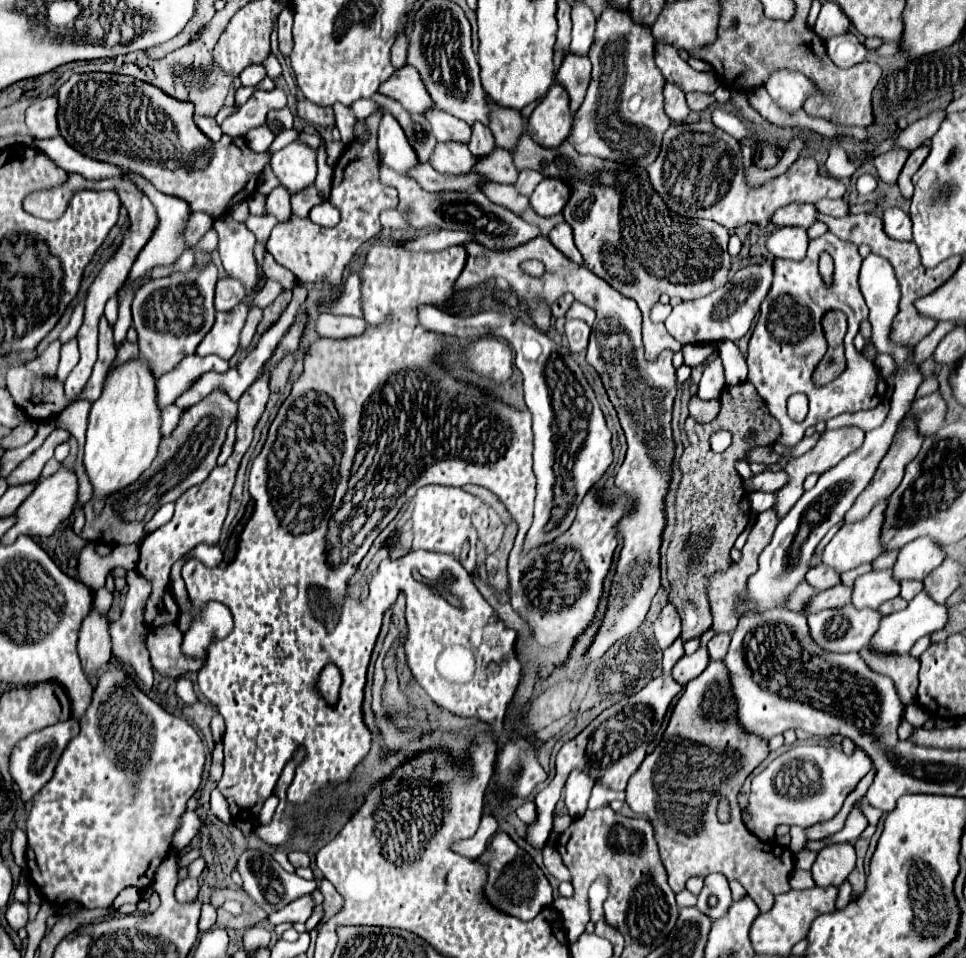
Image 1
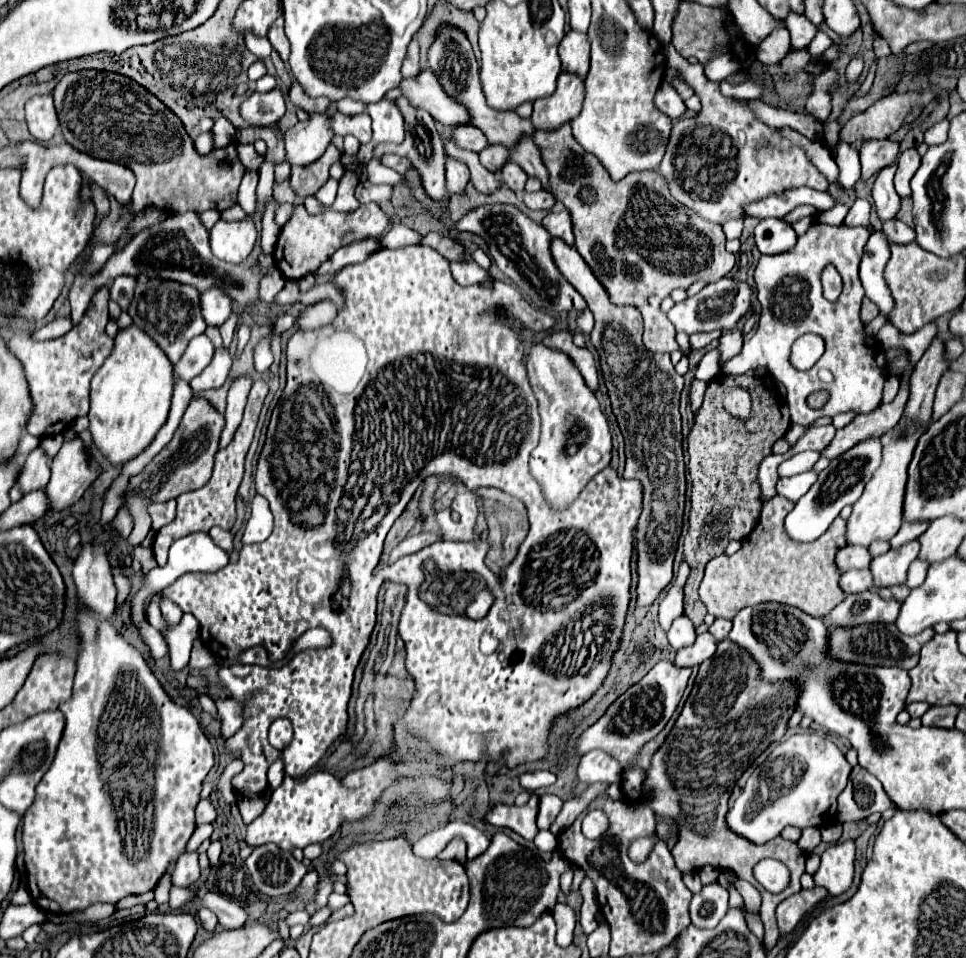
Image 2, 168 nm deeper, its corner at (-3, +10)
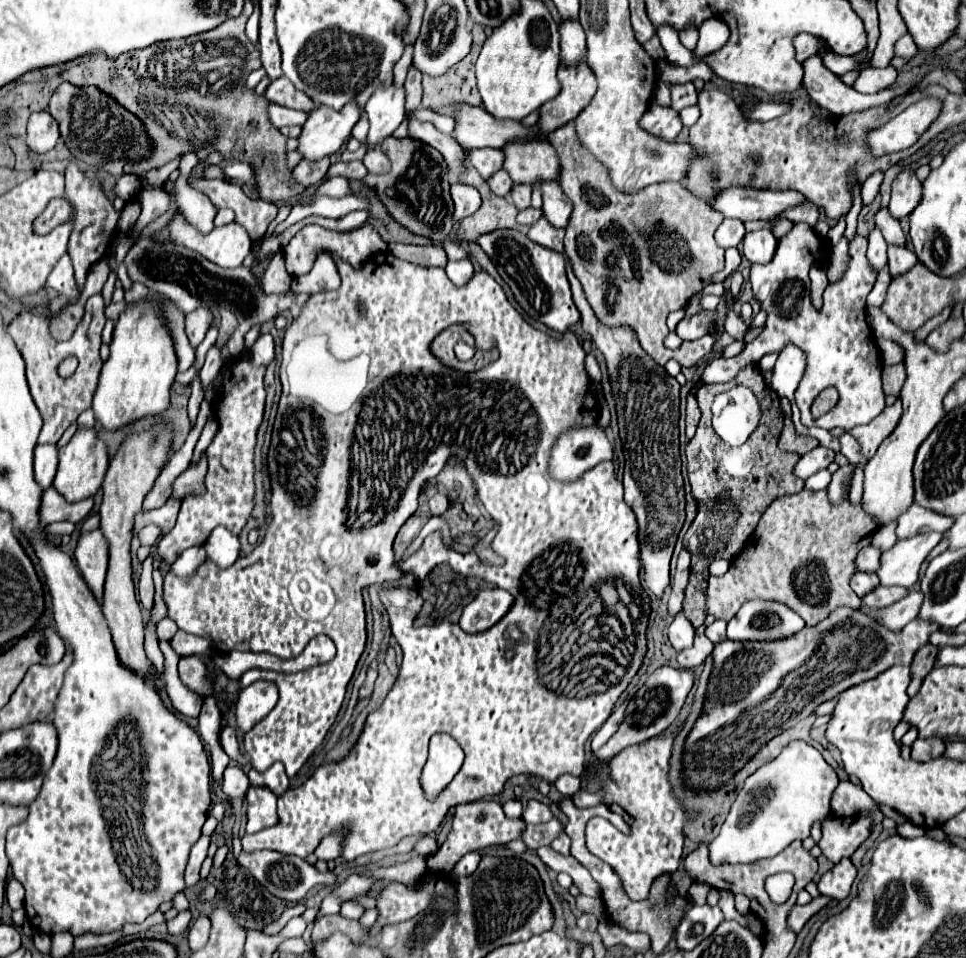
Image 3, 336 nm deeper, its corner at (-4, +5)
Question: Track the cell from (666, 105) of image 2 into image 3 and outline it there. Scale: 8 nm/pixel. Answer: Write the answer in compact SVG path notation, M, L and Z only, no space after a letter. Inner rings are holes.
M657 103L651 105L651 109L643 115L641 127L653 135L659 135L667 141L673 141L679 131L683 129L683 123L679 119L679 113L671 107L659 107Z

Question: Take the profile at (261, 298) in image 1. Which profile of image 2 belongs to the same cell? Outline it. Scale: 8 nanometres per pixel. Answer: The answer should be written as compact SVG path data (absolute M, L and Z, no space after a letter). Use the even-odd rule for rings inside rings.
M232 314L229 319L220 327L220 333L225 348L229 348L232 342L232 334L236 331L236 324L240 314Z

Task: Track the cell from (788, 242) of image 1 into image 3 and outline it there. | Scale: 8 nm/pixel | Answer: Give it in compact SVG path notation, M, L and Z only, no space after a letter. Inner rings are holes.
M761 229L761 231L753 231L753 233L745 233L743 239L743 255L751 261L751 263L769 263L775 255L775 247L777 247L777 239L771 231Z

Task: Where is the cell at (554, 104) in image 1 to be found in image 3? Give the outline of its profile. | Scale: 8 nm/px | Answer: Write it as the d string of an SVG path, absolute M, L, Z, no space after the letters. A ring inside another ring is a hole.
M585 61L575 67L559 67L557 77L561 81L561 93L539 109L537 127L543 129L545 135L573 121L593 99L597 87L595 75Z

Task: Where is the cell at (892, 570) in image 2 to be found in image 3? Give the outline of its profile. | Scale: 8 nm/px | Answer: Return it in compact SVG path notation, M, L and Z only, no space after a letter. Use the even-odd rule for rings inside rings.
M921 533L911 539L897 541L881 555L881 567L877 571L881 585L901 585L909 589L919 579L919 567L939 539L941 533Z

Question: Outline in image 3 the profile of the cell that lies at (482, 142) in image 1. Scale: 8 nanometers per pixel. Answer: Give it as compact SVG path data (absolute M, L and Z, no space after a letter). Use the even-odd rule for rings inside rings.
M499 169L499 171L495 171L495 175L491 175L491 179L487 181L489 183L489 187L491 187L491 191L495 193L495 195L509 195L509 191L511 191L511 177L507 175L507 171L503 171L503 169Z

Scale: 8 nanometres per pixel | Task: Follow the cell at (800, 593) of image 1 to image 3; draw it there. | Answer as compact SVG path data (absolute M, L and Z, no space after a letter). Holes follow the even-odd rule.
M803 489L795 495L779 497L763 513L757 529L747 539L745 549L731 561L731 569L725 575L709 577L707 613L711 613L715 619L729 621L731 617L735 617L743 603L751 599L771 599L791 607L805 619L807 625L815 625L839 607L857 609L861 605L861 597L857 597L855 591L849 587L851 575L855 573L853 559L859 553L859 549L869 545L875 529L875 519L871 519L861 509L861 505L851 505L849 501L841 505L831 505L825 491Z

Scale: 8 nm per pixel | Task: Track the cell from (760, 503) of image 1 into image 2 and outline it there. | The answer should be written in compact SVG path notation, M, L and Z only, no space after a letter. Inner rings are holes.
M814 470L800 474L800 476L792 476L792 478L780 478L778 480L778 494L796 502L812 488L816 478L818 478L818 472L814 472Z

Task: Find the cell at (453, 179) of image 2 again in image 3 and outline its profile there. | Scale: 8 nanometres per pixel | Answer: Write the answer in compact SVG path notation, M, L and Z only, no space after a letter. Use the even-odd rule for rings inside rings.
M459 181L451 185L451 197L453 197L453 203L455 203L455 213L453 213L455 221L473 215L481 207L479 191L469 187L469 185L463 185Z

